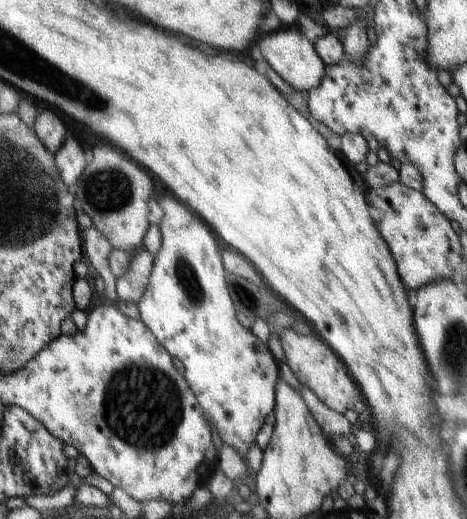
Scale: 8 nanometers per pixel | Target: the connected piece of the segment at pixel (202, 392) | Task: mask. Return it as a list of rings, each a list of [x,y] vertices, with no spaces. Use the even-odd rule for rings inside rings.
[[[174,196],[160,197],[156,201],[164,211],[159,223],[162,245],[155,255],[144,295],[137,303],[141,320],[171,357],[182,361],[184,379],[197,397],[205,420],[218,431],[223,443],[236,449],[246,462],[248,451],[255,445],[256,434],[268,413],[274,411],[275,383],[280,376],[278,361],[269,352],[268,345],[238,322],[225,278],[226,269],[207,223]]]

